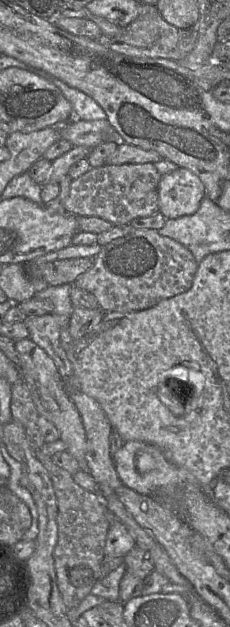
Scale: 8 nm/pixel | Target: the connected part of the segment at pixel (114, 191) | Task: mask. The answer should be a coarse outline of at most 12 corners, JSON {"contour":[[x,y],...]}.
{"contour":[[153,163],[92,167],[65,211],[115,226],[159,211]]}

